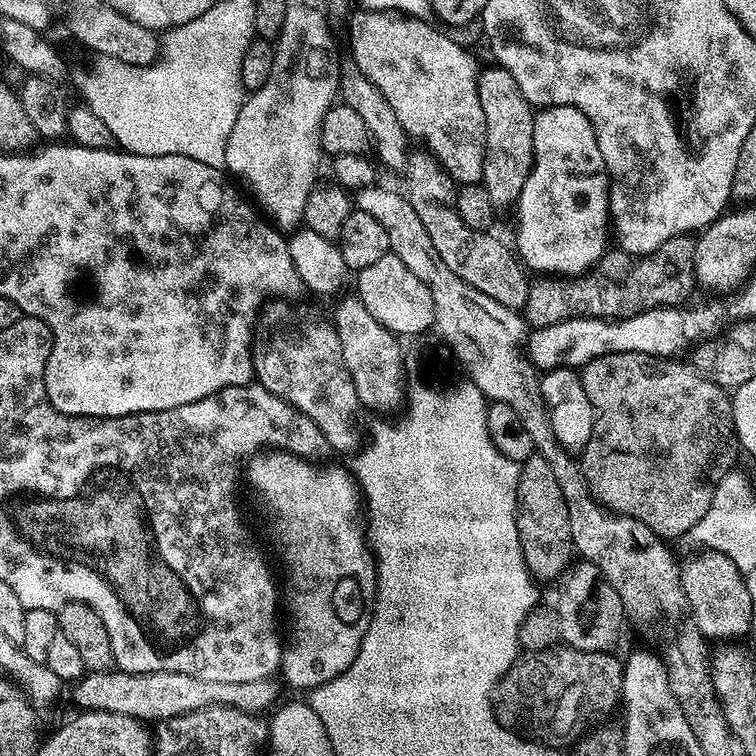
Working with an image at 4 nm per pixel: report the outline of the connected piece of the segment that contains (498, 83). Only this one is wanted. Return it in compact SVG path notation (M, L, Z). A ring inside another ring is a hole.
M491 66L479 73L478 98L486 118L484 143L484 188L498 206L515 205L522 194L522 186L532 169L532 143L534 142L534 108L518 90L514 74L499 66Z

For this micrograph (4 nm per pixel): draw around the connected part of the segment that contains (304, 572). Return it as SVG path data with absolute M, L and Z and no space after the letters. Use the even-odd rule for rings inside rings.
M264 450L259 454L253 455L251 459L247 461L246 464L246 472L248 468L248 480L252 483L252 488L257 492L258 495L264 499L264 504L266 507L272 511L272 536L276 539L276 548L280 551L280 560L284 563L284 572L288 575L288 589L283 589L282 596L288 599L288 616L292 619L292 629L289 630L288 636L286 632L286 647L282 652L282 659L280 661L280 672L282 673L282 677L284 676L284 680L288 684L293 684L296 688L305 688L305 690L311 690L313 688L318 687L319 684L325 684L327 680L332 680L336 676L340 676L347 670L349 666L354 662L354 658L358 654L358 650L360 649L360 643L362 642L362 638L366 634L366 630L370 626L370 622L372 621L372 610L376 602L376 562L372 554L372 550L369 544L369 541L366 539L366 516L362 511L362 493L354 479L353 473L349 471L347 467L344 468L335 468L332 464L316 464L320 462L313 462L311 459L302 457L302 456L293 456L290 452L285 452L283 450Z

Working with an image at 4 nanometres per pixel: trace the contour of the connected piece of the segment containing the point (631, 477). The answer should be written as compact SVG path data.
M623 352L622 354L602 354L602 358L594 358L583 368L579 369L580 381L586 390L586 398L590 398L590 406L594 413L592 433L586 442L578 463L580 471L584 473L584 481L592 491L594 499L603 505L608 511L617 516L629 516L654 530L665 541L673 542L679 536L687 537L702 518L706 518L706 510L710 510L710 502L714 498L716 484L722 482L722 478L728 472L737 467L736 452L738 453L738 441L736 427L732 421L732 397L722 386L710 382L701 372L696 371L691 363L678 360L680 358L665 358L663 356L651 356L641 352Z

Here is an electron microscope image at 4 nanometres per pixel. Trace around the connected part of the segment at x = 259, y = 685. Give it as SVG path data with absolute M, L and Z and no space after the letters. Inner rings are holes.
M109 670L88 672L81 676L75 681L74 696L77 709L80 710L113 712L114 714L126 714L135 720L159 722L217 706L236 708L238 711L251 714L264 714L262 713L264 711L267 713L277 703L276 682L272 678L258 682L206 682L202 678L190 678L190 674L174 674L173 672L134 674L133 672Z

